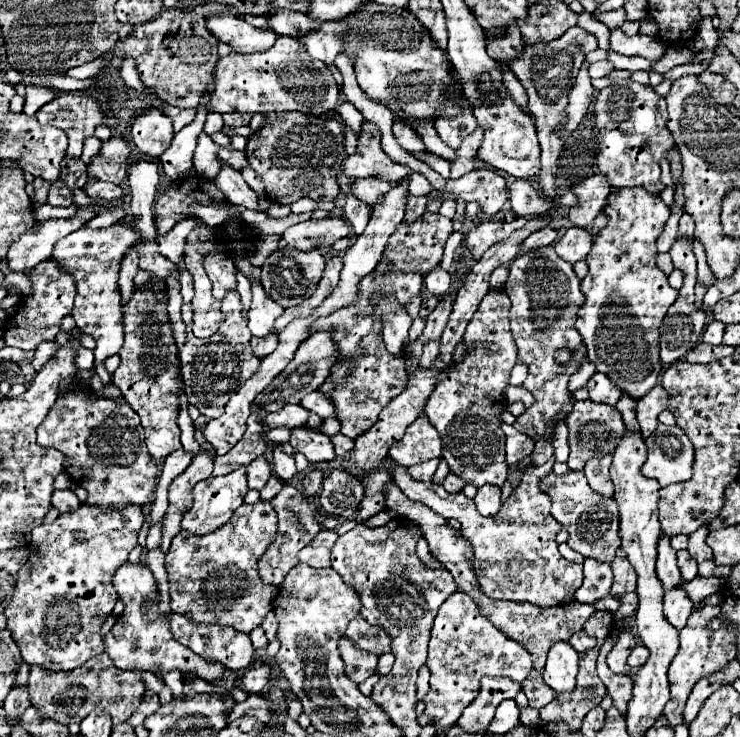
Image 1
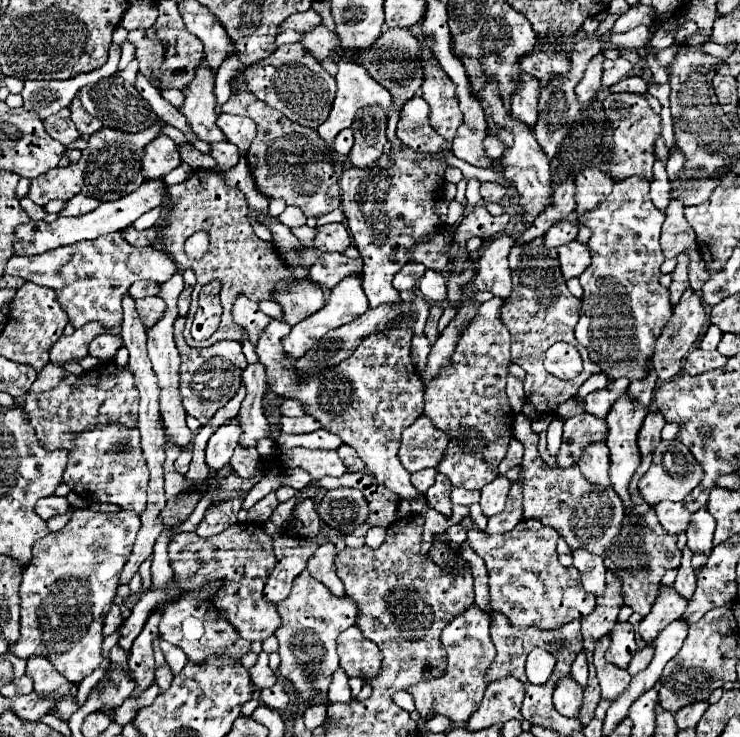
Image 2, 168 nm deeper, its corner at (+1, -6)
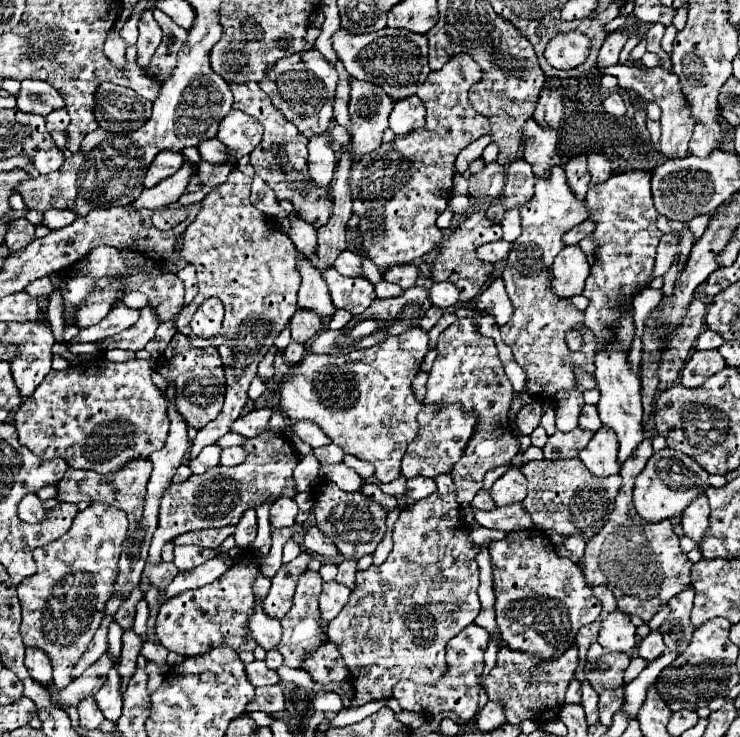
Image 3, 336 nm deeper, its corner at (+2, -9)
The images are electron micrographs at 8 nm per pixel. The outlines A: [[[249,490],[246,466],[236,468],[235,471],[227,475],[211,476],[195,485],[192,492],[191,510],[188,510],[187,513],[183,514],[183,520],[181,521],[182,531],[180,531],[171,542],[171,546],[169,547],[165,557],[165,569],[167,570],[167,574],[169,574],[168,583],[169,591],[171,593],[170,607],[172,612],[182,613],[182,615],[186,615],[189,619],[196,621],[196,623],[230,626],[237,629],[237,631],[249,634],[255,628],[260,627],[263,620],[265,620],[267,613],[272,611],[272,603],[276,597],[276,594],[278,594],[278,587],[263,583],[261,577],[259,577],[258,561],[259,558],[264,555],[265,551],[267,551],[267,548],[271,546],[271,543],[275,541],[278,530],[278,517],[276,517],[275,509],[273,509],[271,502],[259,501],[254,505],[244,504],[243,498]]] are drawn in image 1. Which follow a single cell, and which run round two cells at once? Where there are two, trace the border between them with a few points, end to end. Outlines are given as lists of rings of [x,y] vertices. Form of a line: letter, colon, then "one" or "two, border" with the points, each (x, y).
A: two, border (243, 504), (221, 526), (215, 528), (210, 533), (200, 535), (186, 529), (182, 530)

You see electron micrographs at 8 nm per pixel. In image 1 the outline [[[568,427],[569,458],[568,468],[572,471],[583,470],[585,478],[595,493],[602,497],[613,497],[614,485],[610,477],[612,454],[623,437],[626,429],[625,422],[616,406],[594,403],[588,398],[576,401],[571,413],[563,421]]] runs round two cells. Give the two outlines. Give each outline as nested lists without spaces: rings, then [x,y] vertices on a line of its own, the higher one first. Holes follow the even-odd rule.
[[[588,398],[585,401],[576,401],[571,413],[563,421],[568,427],[569,458],[568,468],[572,471],[581,471],[586,461],[593,456],[613,454],[615,447],[623,437],[626,429],[625,422],[616,406],[594,403]]]
[[[612,454],[593,456],[582,469],[591,489],[602,497],[613,497],[614,494],[610,477],[611,462]]]

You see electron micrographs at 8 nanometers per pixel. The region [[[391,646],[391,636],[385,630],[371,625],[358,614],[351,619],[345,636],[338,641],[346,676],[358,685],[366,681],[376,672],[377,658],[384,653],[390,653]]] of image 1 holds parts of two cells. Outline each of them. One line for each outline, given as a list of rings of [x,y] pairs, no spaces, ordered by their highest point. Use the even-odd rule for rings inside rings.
[[[361,614],[351,619],[347,626],[345,637],[353,642],[359,650],[363,650],[365,653],[372,653],[376,658],[384,655],[384,653],[391,652],[391,636],[382,628],[365,621]]]
[[[345,636],[340,637],[338,641],[338,648],[345,663],[344,672],[351,681],[360,685],[366,681],[369,676],[375,674],[377,669],[378,659],[372,653],[365,653],[359,650],[353,642],[349,641]]]

